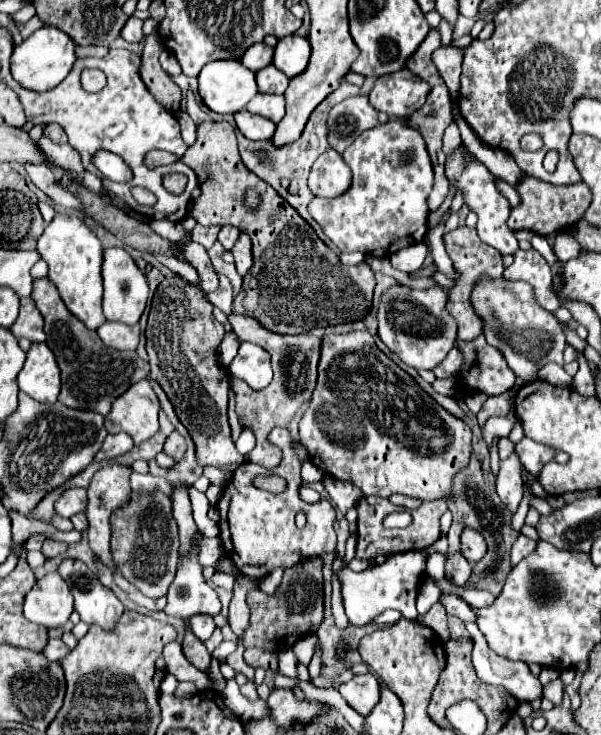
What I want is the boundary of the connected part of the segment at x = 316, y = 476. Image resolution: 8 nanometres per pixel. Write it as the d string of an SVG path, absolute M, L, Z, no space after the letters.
M306 460L306 462L302 462L302 480L304 480L304 484L312 484L312 482L322 482L322 478L324 478L324 474L310 462L310 460Z

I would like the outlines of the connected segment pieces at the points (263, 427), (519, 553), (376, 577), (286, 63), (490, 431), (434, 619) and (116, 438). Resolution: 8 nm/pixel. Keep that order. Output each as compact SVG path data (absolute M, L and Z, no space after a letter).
M230 314L228 316L234 334L240 340L254 342L262 346L264 350L270 352L272 356L272 370L274 370L274 380L264 388L264 390L252 390L244 382L240 382L235 376L231 376L231 390L236 394L236 412L242 420L244 426L250 426L256 436L256 448L248 454L250 462L262 464L266 468L278 466L282 454L280 448L272 446L268 442L268 434L276 426L286 426L296 410L308 402L312 396L312 390L316 386L316 366L320 360L320 344L322 340L312 336L312 334L296 334L296 336L284 336L284 334L274 334L266 330L256 318L250 318L246 314Z
M520 534L512 546L512 566L518 564L522 558L526 558L530 554L530 550L536 548L536 542L532 538L526 538L524 534Z
M408 550L408 552L392 554L386 558L386 562L368 566L362 572L352 572L350 568L344 568L340 572L340 582L342 582L344 608L346 608L346 616L350 624L366 626L388 608L398 610L408 620L416 620L418 616L416 596L424 580L424 574L426 574L426 552L424 550Z
M298 34L280 38L274 48L274 66L290 78L306 68L308 58L310 58L310 44L306 38Z
M512 416L512 418L488 418L486 424L482 426L482 436L484 436L486 446L490 448L496 436L507 437L512 431L514 422L516 422L516 416Z
M436 602L424 616L418 616L418 622L432 628L442 642L446 642L450 638L448 626L446 626L446 610L440 606L440 602Z
M118 432L118 434L108 434L102 448L96 452L94 462L104 462L108 458L108 454L126 454L134 448L132 438L128 438L128 434Z

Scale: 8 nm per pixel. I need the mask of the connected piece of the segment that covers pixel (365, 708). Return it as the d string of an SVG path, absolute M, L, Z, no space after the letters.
M374 674L354 676L352 680L340 684L338 692L362 716L368 716L380 698L380 686Z

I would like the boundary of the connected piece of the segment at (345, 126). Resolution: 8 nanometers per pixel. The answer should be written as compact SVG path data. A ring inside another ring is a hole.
M368 96L346 98L328 114L328 144L336 152L344 152L360 132L378 126L378 112L368 102Z

